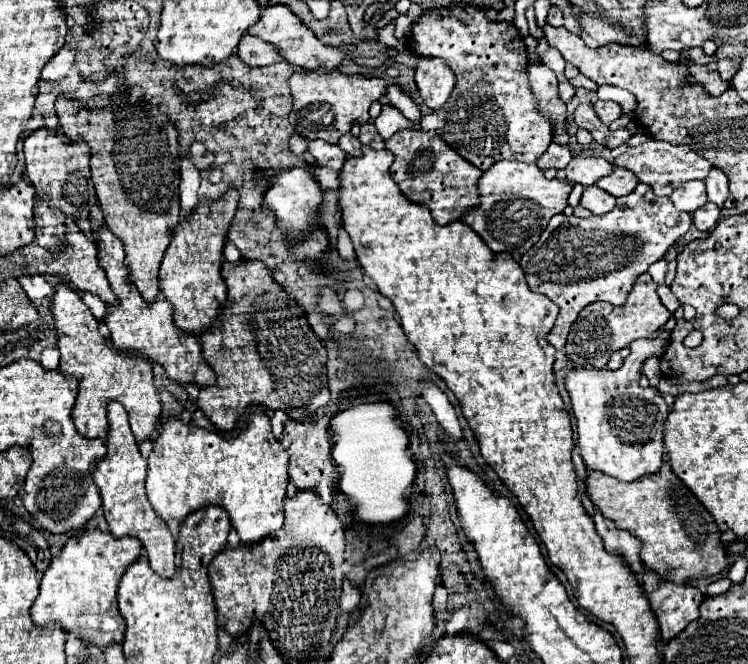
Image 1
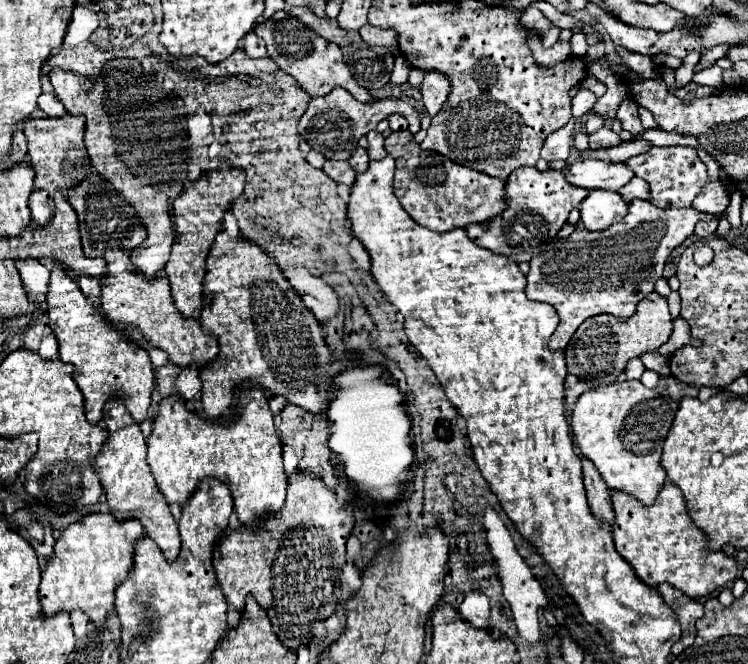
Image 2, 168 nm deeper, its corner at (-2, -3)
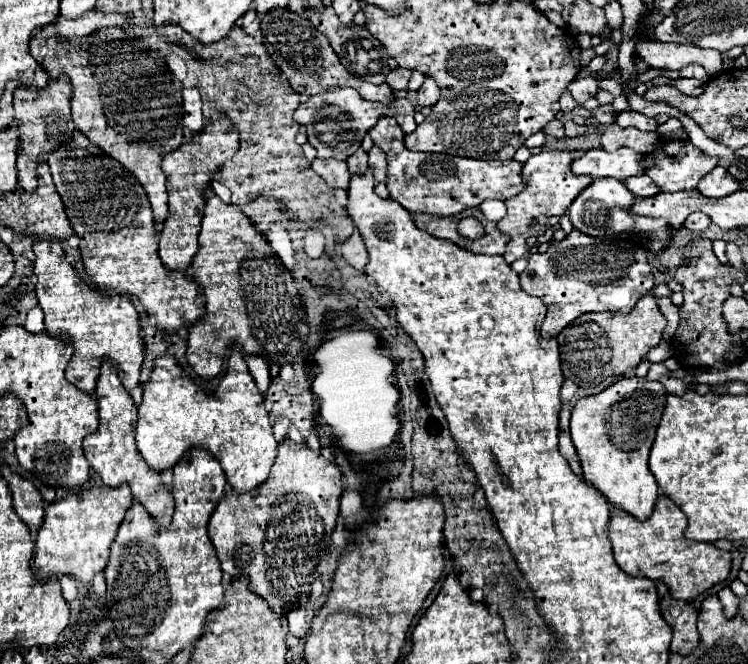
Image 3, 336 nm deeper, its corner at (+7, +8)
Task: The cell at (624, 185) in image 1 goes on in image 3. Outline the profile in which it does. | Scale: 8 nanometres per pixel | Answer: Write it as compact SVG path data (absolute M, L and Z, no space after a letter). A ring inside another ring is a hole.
M633 175L633 177L627 177L623 183L637 197L651 197L659 193L659 189L655 189L655 183L647 175Z

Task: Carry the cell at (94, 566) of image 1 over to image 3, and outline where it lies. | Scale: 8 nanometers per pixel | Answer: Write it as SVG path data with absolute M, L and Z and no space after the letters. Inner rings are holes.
M127 485L121 487L85 487L79 493L69 493L47 507L43 525L39 527L33 555L33 575L45 585L51 577L71 575L81 583L93 581L93 577L105 569L109 561L109 547L117 535L117 529L133 505Z

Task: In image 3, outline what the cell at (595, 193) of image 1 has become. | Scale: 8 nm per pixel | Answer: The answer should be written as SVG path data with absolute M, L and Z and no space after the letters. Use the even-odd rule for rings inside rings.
M595 179L569 207L569 217L575 229L579 229L585 235L591 237L627 237L633 235L637 241L645 243L645 247L653 253L661 251L671 237L671 231L667 229L667 221L649 221L645 217L631 217L627 209L631 207L633 193L615 179Z

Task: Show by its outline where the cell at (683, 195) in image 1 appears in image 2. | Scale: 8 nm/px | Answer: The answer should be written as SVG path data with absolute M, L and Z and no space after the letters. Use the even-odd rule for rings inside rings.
M716 180L710 182L702 188L702 192L696 196L696 200L692 202L692 206L700 212L708 212L708 214L722 214L726 212L730 204L730 194L724 182Z

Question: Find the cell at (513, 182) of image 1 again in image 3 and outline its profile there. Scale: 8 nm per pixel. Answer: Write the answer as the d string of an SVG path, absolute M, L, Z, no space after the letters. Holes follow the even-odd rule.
M545 149L537 155L532 155L523 165L523 179L527 181L527 189L523 189L513 199L505 201L507 215L501 221L497 221L499 231L503 231L509 237L509 243L507 243L507 249L503 255L509 265L515 259L529 257L527 237L543 235L547 221L555 215L561 217L567 211L567 207L571 205L571 201L593 181L593 177L585 177L585 175L579 177L579 175L571 173L571 161L581 155L583 155L583 151L559 151L559 149L547 151Z

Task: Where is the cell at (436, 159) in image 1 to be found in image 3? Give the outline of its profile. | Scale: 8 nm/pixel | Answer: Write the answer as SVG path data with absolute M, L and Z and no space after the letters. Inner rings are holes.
M381 117L369 131L373 143L387 155L387 189L391 199L401 203L411 213L429 213L437 217L457 215L477 207L483 199L509 199L523 189L523 163L511 161L479 161L453 157L443 153L415 153L403 143L405 133L395 117Z

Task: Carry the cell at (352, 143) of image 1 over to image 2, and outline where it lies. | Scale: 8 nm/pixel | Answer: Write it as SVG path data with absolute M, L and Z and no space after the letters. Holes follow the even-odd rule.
M356 148L354 154L352 154L352 158L350 158L348 162L350 162L350 166L360 174L360 172L366 172L366 170L368 170L370 158L368 158L368 154L366 154L364 148Z

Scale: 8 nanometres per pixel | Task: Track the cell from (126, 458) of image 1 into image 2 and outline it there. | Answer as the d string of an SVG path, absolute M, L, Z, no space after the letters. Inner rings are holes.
M108 400L108 404L104 404L104 424L108 428L108 440L104 442L102 452L98 452L94 458L94 470L106 492L110 514L118 520L124 520L126 516L140 520L144 524L146 536L150 536L160 546L170 562L176 560L180 552L178 526L172 518L168 502L164 502L164 496L160 496L160 490L156 488L154 476L148 468L146 440L140 432L140 426L136 424L136 420L132 420L130 412L124 408L124 404L120 404L120 400Z

